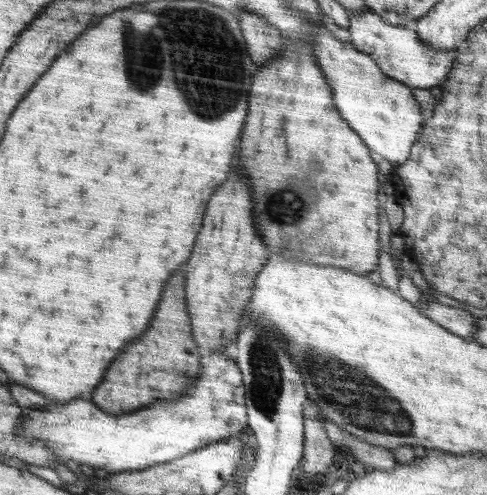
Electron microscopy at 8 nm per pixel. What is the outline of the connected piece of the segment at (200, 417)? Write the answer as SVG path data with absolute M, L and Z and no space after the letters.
M212 352L210 356L201 357L200 379L194 382L186 395L172 402L150 404L140 411L124 415L114 415L98 408L93 401L74 399L63 405L46 404L42 409L24 410L22 436L30 442L44 442L48 450L52 450L59 460L74 460L88 466L103 468L106 472L141 471L162 463L180 459L186 453L197 451L210 443L222 441L236 436L246 428L245 383L241 368L232 358Z

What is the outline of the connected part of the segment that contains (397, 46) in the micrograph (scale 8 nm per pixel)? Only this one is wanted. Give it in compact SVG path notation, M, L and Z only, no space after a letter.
M374 11L349 12L348 30L351 44L366 55L373 57L381 67L381 72L387 73L394 80L399 80L411 88L431 89L445 84L452 74L453 63L456 62L460 50L436 50L418 36L414 30L404 25L390 24L382 20Z

